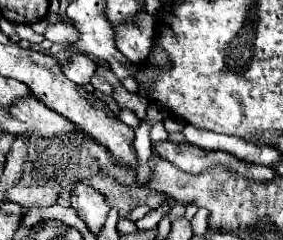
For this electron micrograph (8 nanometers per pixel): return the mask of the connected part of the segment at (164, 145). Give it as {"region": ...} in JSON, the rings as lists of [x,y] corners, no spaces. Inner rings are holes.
{"region":[[[171,141],[156,142],[153,145],[159,155],[167,161],[171,161],[173,165],[177,165],[181,171],[187,171],[187,173],[201,173],[205,171],[207,167],[211,167],[211,163],[225,163],[229,167],[235,167],[233,163],[233,157],[219,157],[221,153],[217,151],[205,151],[205,149],[199,149],[195,145],[189,145],[189,143],[171,143]]]}

